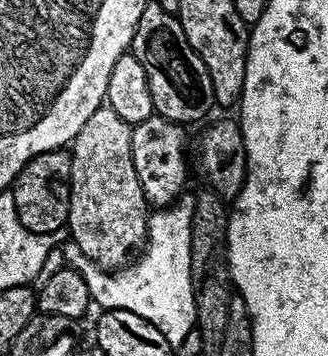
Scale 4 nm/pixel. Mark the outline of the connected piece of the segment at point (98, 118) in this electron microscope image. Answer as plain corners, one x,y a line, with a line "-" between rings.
106,104
99,106
81,132
77,132
75,141
70,143
71,155
71,195
69,196
69,212
67,213
66,233
70,241
81,248
81,252
90,262
97,263
102,270
114,272
123,269
147,245
147,220
149,203
141,188
141,180
137,176
137,168
133,164
133,144
131,143
132,123
121,120
113,108

